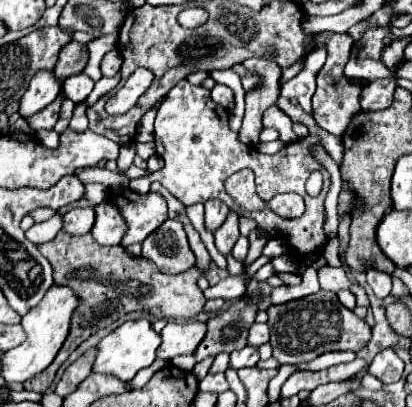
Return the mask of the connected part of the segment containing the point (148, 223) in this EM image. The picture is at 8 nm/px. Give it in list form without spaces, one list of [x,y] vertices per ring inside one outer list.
[[[116,187],[110,189],[110,199],[116,199],[114,203],[116,207],[120,207],[126,221],[126,233],[124,239],[120,241],[122,247],[128,247],[132,243],[142,243],[142,239],[148,233],[156,231],[168,219],[166,199],[156,191],[138,195],[124,187]]]

